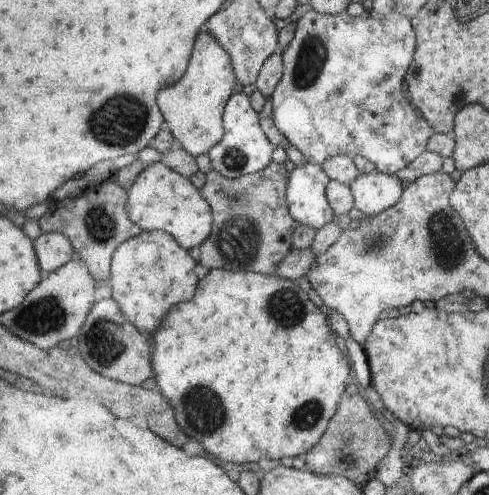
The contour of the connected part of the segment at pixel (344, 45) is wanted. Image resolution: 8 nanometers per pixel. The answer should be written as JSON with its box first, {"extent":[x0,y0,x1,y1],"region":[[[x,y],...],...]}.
{"extent":[270,9,434,175],"region":[[[311,9],[293,24],[291,42],[280,55],[282,73],[270,96],[272,121],[307,163],[322,165],[335,155],[359,155],[371,162],[377,172],[395,175],[425,151],[427,138],[434,132],[403,93],[405,72],[415,50],[410,18],[397,12],[378,15],[371,10],[352,17],[346,13],[326,15]]]}

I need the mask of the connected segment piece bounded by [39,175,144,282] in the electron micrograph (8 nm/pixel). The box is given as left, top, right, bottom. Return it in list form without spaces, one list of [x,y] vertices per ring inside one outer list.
[[[116,175],[110,176],[98,186],[89,186],[75,199],[68,196],[66,199],[50,202],[51,209],[39,220],[41,231],[47,233],[53,230],[66,234],[72,240],[80,260],[89,266],[95,281],[109,281],[112,275],[111,258],[115,250],[126,240],[135,238],[144,231],[127,214],[128,198],[128,190],[119,186]]]

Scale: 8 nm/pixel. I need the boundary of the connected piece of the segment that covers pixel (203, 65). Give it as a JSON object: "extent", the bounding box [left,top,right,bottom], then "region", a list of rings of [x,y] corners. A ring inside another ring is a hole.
{"extent":[158,32,235,156],"region":[[[199,32],[186,75],[175,86],[165,88],[158,94],[158,105],[170,131],[182,147],[193,156],[205,154],[214,144],[222,140],[222,135],[225,134],[225,129],[222,127],[222,112],[229,102],[233,86],[235,86],[235,76],[229,54],[209,32]]]}

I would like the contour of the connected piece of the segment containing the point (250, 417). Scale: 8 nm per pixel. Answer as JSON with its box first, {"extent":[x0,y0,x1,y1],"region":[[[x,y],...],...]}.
{"extent":[151,269,349,465],"region":[[[209,269],[203,278],[199,279],[199,292],[193,300],[179,304],[173,308],[163,322],[163,332],[155,334],[151,364],[154,368],[156,389],[167,397],[175,407],[175,416],[183,430],[199,440],[199,444],[209,452],[207,456],[225,460],[236,465],[259,462],[259,460],[274,460],[279,462],[283,457],[293,458],[305,454],[321,438],[329,419],[335,414],[337,403],[345,395],[346,385],[349,382],[349,364],[343,355],[342,348],[335,343],[328,320],[307,297],[297,282],[283,280],[273,275],[263,275],[259,272],[225,272],[225,270]]]}

